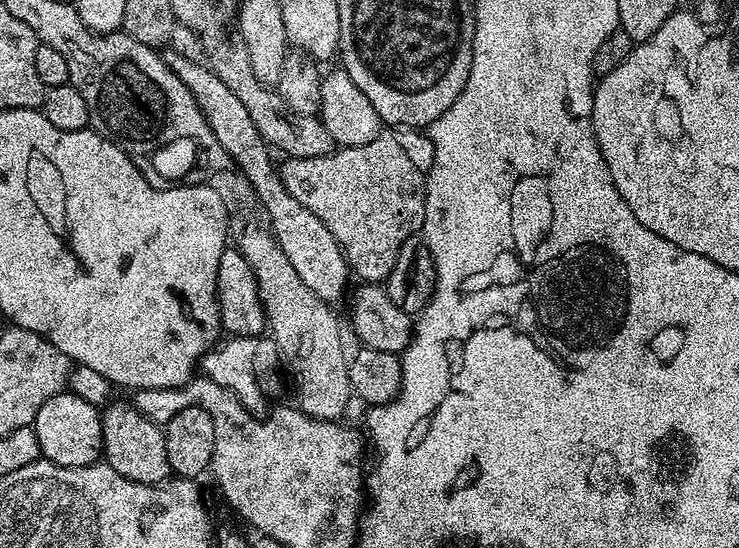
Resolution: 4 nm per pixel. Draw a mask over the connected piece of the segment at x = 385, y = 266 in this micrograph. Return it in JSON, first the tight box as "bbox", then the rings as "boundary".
{"bbox":[279,128,426,285],"boundary":[[[415,128],[381,130],[374,142],[353,148],[337,147],[322,158],[288,158],[279,165],[280,180],[310,210],[326,222],[334,234],[348,267],[357,281],[383,285],[398,262],[398,250],[406,238],[424,226],[426,172],[416,165],[404,144],[425,143],[423,131]]]}

